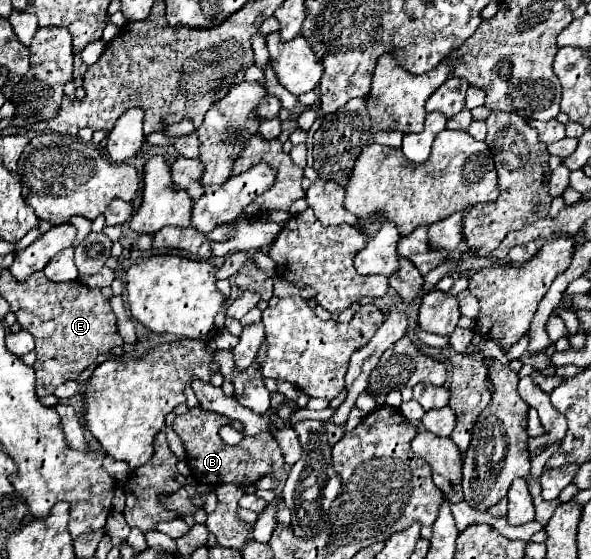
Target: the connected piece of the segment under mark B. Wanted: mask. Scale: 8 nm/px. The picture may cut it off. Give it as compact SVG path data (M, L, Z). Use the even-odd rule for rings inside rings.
M199 405L189 409L185 415L175 417L175 421L171 425L175 429L175 433L179 435L179 439L183 441L185 451L187 451L187 455L185 455L187 465L189 465L193 477L201 485L217 487L223 483L233 483L239 487L247 487L247 485L259 481L261 477L271 475L283 467L283 453L271 433L257 433L257 437L243 437L239 445L231 447L231 445L225 445L219 437L219 429L223 425L233 425L237 431L243 433L241 421L229 421L229 417L221 417L219 413L209 413L209 411L201 409Z

